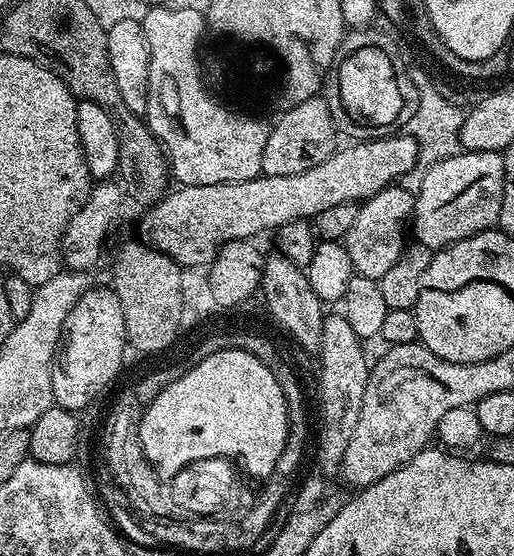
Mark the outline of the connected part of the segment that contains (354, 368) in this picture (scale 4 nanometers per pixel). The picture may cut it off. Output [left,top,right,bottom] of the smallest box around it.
[316,311,371,474]

